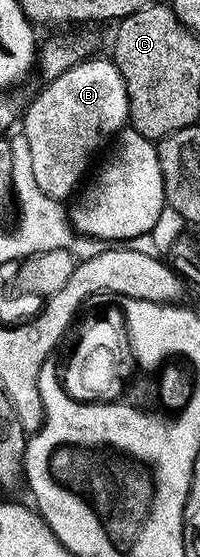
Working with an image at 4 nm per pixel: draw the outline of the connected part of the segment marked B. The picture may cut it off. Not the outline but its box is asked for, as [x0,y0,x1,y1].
[23,57,129,201]

